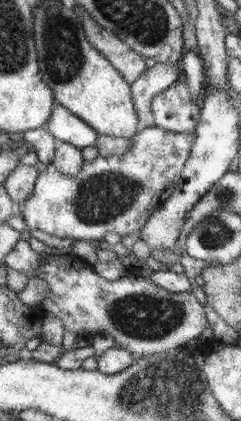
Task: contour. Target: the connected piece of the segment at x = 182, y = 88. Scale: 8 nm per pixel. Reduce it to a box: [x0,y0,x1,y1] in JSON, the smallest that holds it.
[151,77,201,134]

